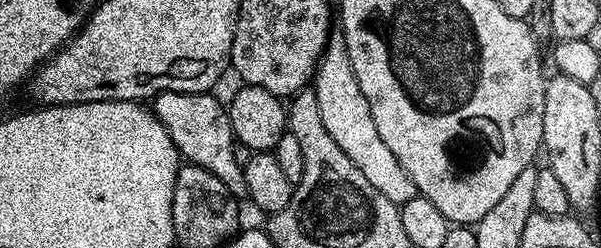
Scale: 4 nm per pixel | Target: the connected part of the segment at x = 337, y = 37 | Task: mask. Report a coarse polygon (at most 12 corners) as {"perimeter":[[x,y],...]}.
{"perimeter":[[334,31],[315,87],[327,134],[395,205],[419,195],[387,150]]}

